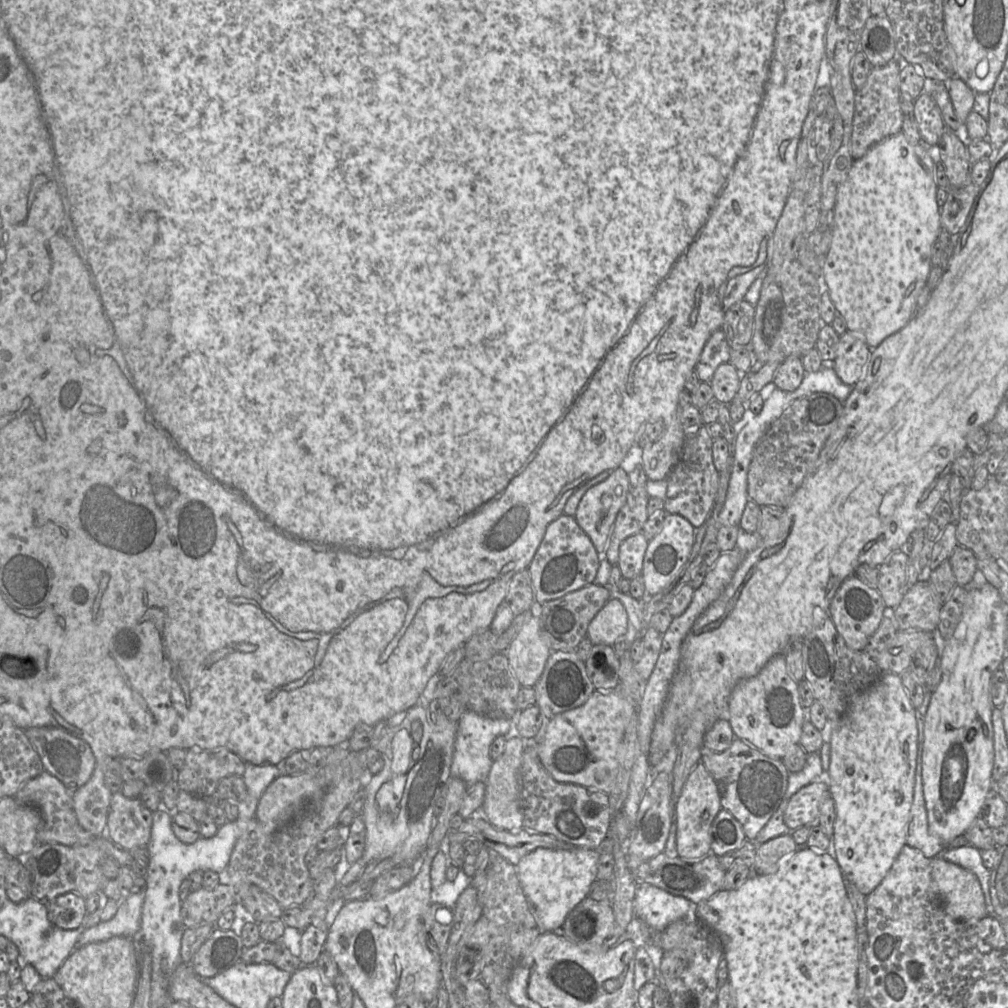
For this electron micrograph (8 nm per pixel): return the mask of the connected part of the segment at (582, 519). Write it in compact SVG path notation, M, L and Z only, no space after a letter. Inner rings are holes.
M617 467L606 480L590 488L579 503L574 518L599 555L606 550L612 526L629 489L627 472Z

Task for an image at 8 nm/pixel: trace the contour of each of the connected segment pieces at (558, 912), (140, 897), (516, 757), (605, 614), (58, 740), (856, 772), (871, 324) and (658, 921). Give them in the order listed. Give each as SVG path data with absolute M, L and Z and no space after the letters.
M537 848L515 866L530 910L542 931L560 932L569 913L588 896L597 879L599 856L598 849Z
M145 887L139 892L131 893L119 906L116 915L109 921L86 929L73 951L90 943L101 942L115 936L125 938L138 937L142 923L142 907L145 900Z
M520 737L506 740L503 754L493 761L486 780L486 790L483 809L487 821L499 829L520 830L523 828L523 813L520 807L520 778L519 771L522 762L523 745Z
M610 598L589 624L587 638L593 645L613 645L627 630L628 615L624 605Z
M54 726L31 727L24 731L40 756L44 770L58 778L71 794L90 779L96 759L87 742Z
M882 673L874 684L855 694L831 732L830 766L825 780L836 810L832 836L835 859L845 880L853 883L865 896L879 886L906 845L915 786L917 746L916 709L910 702L901 677L893 673Z
M900 132L855 160L847 179L839 187L832 212L831 244L823 259L822 271L837 315L845 321L848 332L861 336L871 350L909 323L918 295L926 286L932 268L931 248L941 231L936 202L937 161L929 147L910 143Z
M643 884L635 891L633 910L634 917L644 921L652 932L660 932L672 922L691 914L693 903L683 896Z

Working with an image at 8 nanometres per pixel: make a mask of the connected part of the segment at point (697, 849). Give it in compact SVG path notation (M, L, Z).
M699 762L690 773L680 797L675 803L676 844L680 858L701 859L711 853L710 828L721 809L721 798L717 783L705 765Z

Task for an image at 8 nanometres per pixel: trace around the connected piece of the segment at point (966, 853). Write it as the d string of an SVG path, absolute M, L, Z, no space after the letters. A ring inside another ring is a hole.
M960 846L946 849L938 856L971 871L977 876L985 897L987 913L994 915L994 907L990 895L991 870L987 869L983 864L980 850L974 846Z

